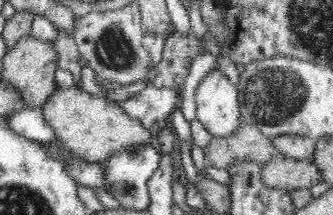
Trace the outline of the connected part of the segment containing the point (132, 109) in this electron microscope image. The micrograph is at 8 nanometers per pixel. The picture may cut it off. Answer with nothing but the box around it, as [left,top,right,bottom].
[119,85,183,128]

